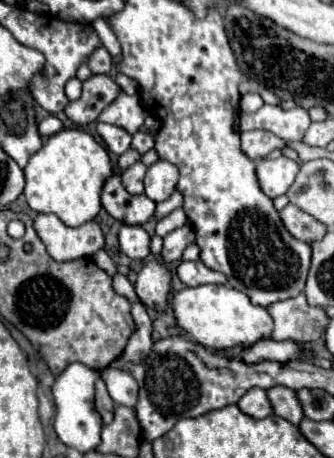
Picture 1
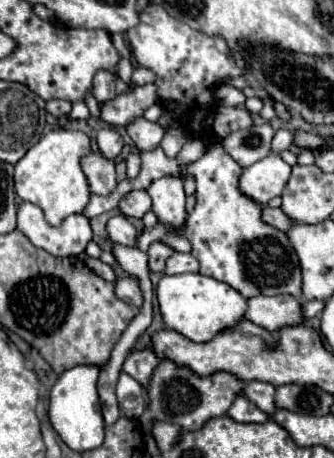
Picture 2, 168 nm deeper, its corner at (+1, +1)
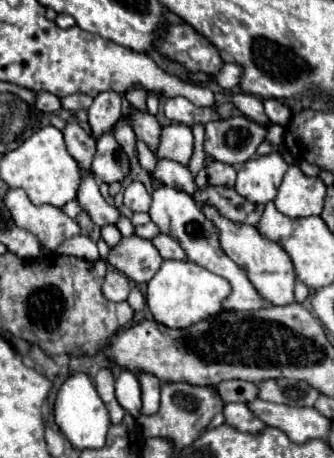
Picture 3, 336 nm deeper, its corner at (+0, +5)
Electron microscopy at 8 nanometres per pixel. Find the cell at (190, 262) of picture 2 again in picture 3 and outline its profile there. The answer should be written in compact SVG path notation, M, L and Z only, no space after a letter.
M160 233L154 241L154 247L158 249L158 253L162 255L162 259L176 259L176 261L188 261L188 257L186 257L186 253L184 253L184 249L180 247L180 243L178 241L174 241L172 237L168 237L168 235L164 235L164 233Z

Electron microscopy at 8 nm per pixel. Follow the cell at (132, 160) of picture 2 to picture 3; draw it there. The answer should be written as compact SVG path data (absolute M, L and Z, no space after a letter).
M124 117L118 121L114 137L120 143L120 147L128 153L128 159L134 159L134 155L136 155L136 135L134 135L132 127L124 121Z

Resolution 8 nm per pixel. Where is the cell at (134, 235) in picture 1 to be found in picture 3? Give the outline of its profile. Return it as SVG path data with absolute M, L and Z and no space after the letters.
M82 175L82 183L78 189L78 203L92 217L96 225L116 225L120 219L120 211L106 203L98 191L98 181L92 175Z

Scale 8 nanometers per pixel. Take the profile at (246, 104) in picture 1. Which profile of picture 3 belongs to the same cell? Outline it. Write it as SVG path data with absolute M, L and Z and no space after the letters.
M264 99L264 109L266 109L266 115L272 123L278 123L278 125L286 125L290 121L290 111L288 107L278 101L278 99Z

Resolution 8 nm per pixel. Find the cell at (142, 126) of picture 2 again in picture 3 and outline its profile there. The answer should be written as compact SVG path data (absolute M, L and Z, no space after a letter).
M178 123L164 125L160 133L160 145L156 149L156 157L166 157L188 165L192 147L194 147L194 141L188 125L178 125Z

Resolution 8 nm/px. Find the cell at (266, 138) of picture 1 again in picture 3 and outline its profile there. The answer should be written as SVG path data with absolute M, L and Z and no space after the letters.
M230 117L222 121L206 123L206 155L238 165L256 155L258 145L266 139L268 129L248 117Z

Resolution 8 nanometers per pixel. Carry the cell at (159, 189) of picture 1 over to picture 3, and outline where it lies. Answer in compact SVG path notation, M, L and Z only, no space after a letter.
M162 185L162 187L158 187L158 189L152 191L152 197L154 197L154 201L152 201L152 207L150 207L148 213L150 213L152 221L160 227L160 231L166 233L166 235L170 235L172 239L176 239L182 245L182 249L188 255L188 261L198 263L198 265L206 267L208 271L212 271L216 275L222 275L224 279L230 281L232 293L224 301L224 309L228 309L228 311L252 311L252 309L262 309L262 307L268 305L260 297L260 293L256 293L256 289L248 281L246 273L232 259L228 259L220 251L216 227L200 213L200 207L196 205L196 201L192 197L188 197L188 193L184 193L180 189L172 189L168 185Z

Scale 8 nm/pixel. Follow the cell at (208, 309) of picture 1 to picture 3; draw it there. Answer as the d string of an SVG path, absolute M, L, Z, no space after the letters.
M166 259L158 273L148 281L146 303L158 323L170 329L186 329L196 321L204 321L204 317L214 317L216 313L222 313L222 305L228 299L230 291L232 289L224 277L190 261Z

